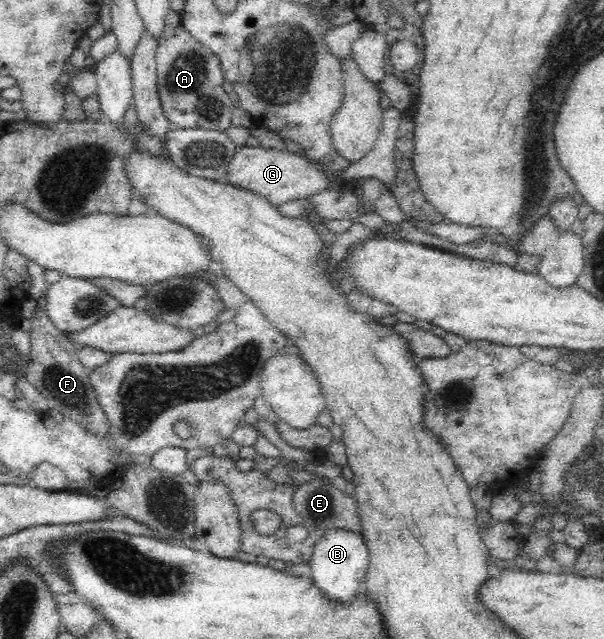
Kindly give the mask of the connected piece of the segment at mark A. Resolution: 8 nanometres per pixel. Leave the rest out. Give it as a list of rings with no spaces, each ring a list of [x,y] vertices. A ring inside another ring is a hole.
[[[180,24],[177,27],[166,27],[162,36],[157,39],[155,52],[157,64],[158,96],[160,97],[161,109],[169,120],[171,128],[205,128],[206,130],[219,130],[225,132],[232,126],[231,118],[236,103],[228,97],[224,91],[225,83],[223,70],[220,66],[220,59],[201,42],[198,42],[189,32],[184,30]]]

